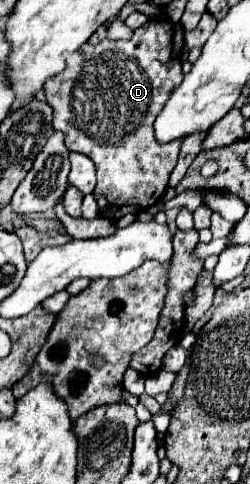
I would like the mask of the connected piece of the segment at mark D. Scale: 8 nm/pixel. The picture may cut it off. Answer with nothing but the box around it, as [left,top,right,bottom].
[44,20,184,220]

